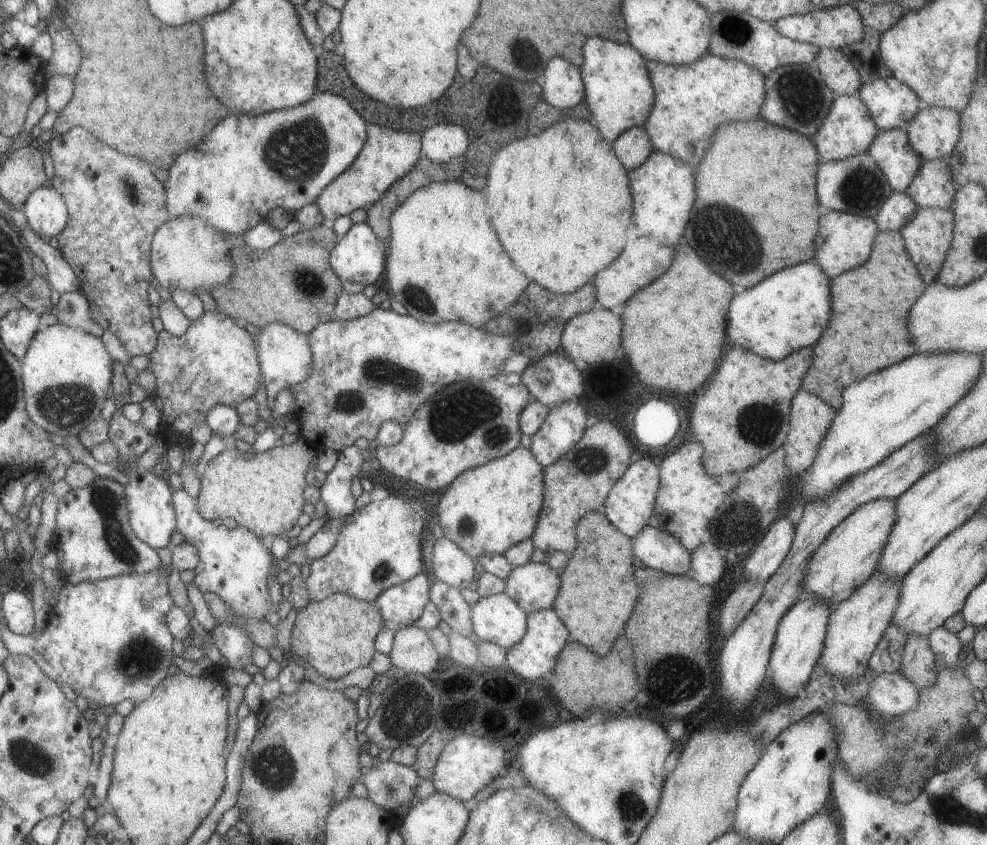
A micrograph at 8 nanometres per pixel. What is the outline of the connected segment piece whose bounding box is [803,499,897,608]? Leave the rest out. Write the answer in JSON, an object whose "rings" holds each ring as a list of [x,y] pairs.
{"rings":[[[874,499],[859,506],[838,524],[809,560],[804,595],[821,596],[832,608],[846,600],[876,571],[897,519],[897,499]]]}

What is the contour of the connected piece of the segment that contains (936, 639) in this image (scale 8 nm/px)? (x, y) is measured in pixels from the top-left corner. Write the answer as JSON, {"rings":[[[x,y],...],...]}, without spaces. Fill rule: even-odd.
{"rings":[[[944,625],[935,628],[927,636],[930,646],[935,654],[935,660],[941,668],[944,666],[958,667],[958,656],[962,652],[963,644],[960,643],[957,633],[948,631]]]}

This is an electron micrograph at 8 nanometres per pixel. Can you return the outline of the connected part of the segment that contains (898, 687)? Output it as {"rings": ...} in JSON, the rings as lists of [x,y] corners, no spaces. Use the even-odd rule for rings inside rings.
{"rings":[[[902,671],[882,673],[874,677],[864,707],[889,719],[916,708],[919,703],[919,686]]]}

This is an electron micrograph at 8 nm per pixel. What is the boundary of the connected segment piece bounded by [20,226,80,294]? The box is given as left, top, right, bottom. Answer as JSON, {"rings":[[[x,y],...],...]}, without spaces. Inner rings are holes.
{"rings":[[[27,226],[20,233],[30,248],[30,252],[39,256],[42,262],[46,264],[48,272],[46,279],[53,290],[57,290],[60,294],[78,291],[80,280],[60,250],[53,248],[48,242],[44,242],[41,236],[30,226]]]}

